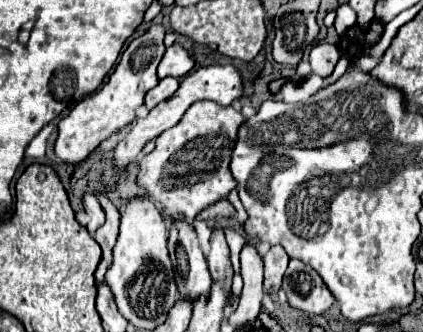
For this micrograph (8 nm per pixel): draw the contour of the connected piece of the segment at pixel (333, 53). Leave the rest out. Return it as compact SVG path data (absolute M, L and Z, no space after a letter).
M317 44L313 46L311 50L311 56L309 56L309 62L311 62L311 70L319 76L329 76L339 60L341 52L337 50L337 46L331 46L331 44Z

